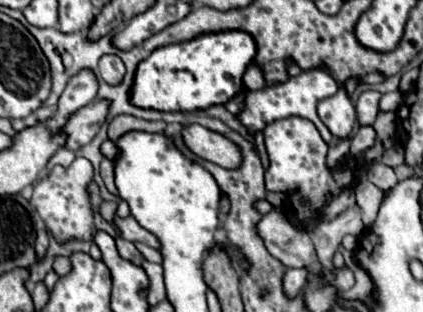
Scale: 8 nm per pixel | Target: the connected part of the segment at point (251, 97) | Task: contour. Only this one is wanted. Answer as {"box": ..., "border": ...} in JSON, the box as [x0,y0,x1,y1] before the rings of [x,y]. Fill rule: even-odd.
{"box":[235,76,333,143],"border":[[[291,76],[289,80],[275,84],[275,86],[265,86],[263,90],[241,90],[243,98],[245,98],[245,108],[243,112],[239,112],[235,118],[249,130],[249,134],[255,134],[259,130],[263,130],[267,124],[281,120],[281,118],[289,118],[289,116],[299,116],[299,118],[307,118],[311,120],[323,140],[330,143],[333,140],[331,132],[327,130],[327,126],[323,126],[321,118],[317,116],[317,102],[321,100],[321,88],[311,84],[311,80],[303,78],[303,76]]]}

